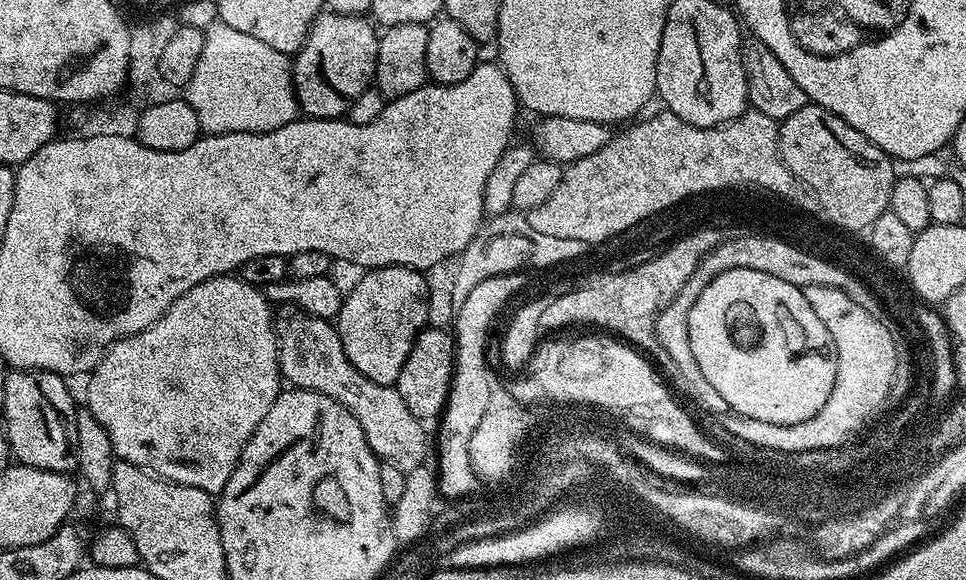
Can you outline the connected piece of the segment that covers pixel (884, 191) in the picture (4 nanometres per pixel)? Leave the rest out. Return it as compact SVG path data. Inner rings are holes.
M810 102L781 121L779 150L784 165L811 189L823 215L836 225L863 233L887 211L893 184L898 179L895 161L832 111Z

